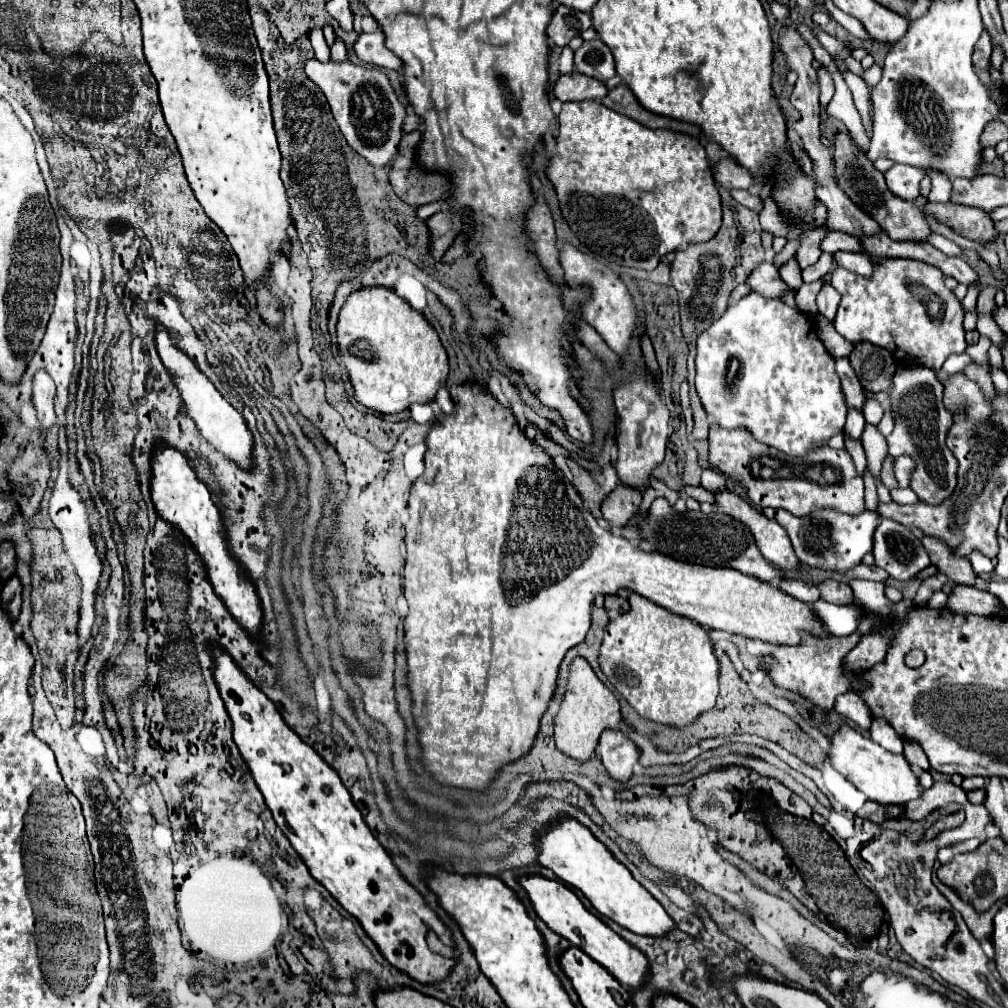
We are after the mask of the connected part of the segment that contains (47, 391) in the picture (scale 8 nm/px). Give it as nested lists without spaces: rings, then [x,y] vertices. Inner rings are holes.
[[[44,369],[36,371],[32,379],[32,401],[36,405],[36,413],[38,413],[42,431],[48,429],[56,421],[54,397],[56,397],[56,385],[52,377]]]

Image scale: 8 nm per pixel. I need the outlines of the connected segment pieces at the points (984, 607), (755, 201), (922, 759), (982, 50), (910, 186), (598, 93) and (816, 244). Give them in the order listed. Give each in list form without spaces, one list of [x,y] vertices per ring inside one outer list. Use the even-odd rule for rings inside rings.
[[[956,585],[948,595],[947,607],[956,613],[976,613],[976,615],[994,615],[1000,611],[1000,601],[986,589]]]
[[[732,189],[730,195],[732,195],[740,205],[744,205],[744,207],[748,207],[748,209],[756,209],[756,211],[762,209],[762,201],[760,201],[756,195],[752,195],[752,193],[744,191],[744,189]]]
[[[904,741],[904,757],[906,757],[906,761],[908,761],[910,765],[920,767],[920,769],[924,769],[924,771],[930,771],[928,758],[924,755],[924,751],[920,751],[920,747],[916,747],[916,743]]]
[[[984,31],[974,47],[974,57],[972,57],[972,63],[980,69],[988,69],[990,67],[990,55],[992,55],[992,41],[990,41],[990,35]]]
[[[894,165],[884,175],[886,175],[888,189],[900,199],[912,201],[920,195],[918,183],[924,177],[924,171],[916,171],[914,167],[908,167],[908,165]]]
[[[572,71],[568,75],[562,75],[554,87],[554,95],[560,101],[584,101],[584,99],[602,99],[608,93],[606,85],[588,77],[580,75],[578,71]]]
[[[822,225],[822,227],[812,227],[812,229],[806,229],[800,233],[800,247],[796,249],[794,257],[800,265],[800,269],[806,269],[808,265],[816,263],[816,259],[822,255],[820,251],[820,243],[822,239],[826,237],[828,229]]]

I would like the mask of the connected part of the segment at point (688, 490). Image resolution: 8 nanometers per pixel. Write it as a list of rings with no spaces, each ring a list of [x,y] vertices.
[[[684,487],[682,489],[686,495],[690,495],[690,497],[694,497],[698,503],[710,503],[710,505],[714,505],[714,495],[710,493],[710,491],[706,491],[704,487]]]

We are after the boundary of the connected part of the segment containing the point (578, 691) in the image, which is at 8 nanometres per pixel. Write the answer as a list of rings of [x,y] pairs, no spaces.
[[[576,657],[570,667],[566,697],[562,701],[562,709],[556,717],[556,727],[554,727],[558,751],[562,751],[564,755],[576,761],[588,761],[598,745],[602,731],[620,729],[620,721],[622,717],[620,717],[620,705],[618,705],[616,695],[596,677],[596,673],[592,671],[586,659]]]

